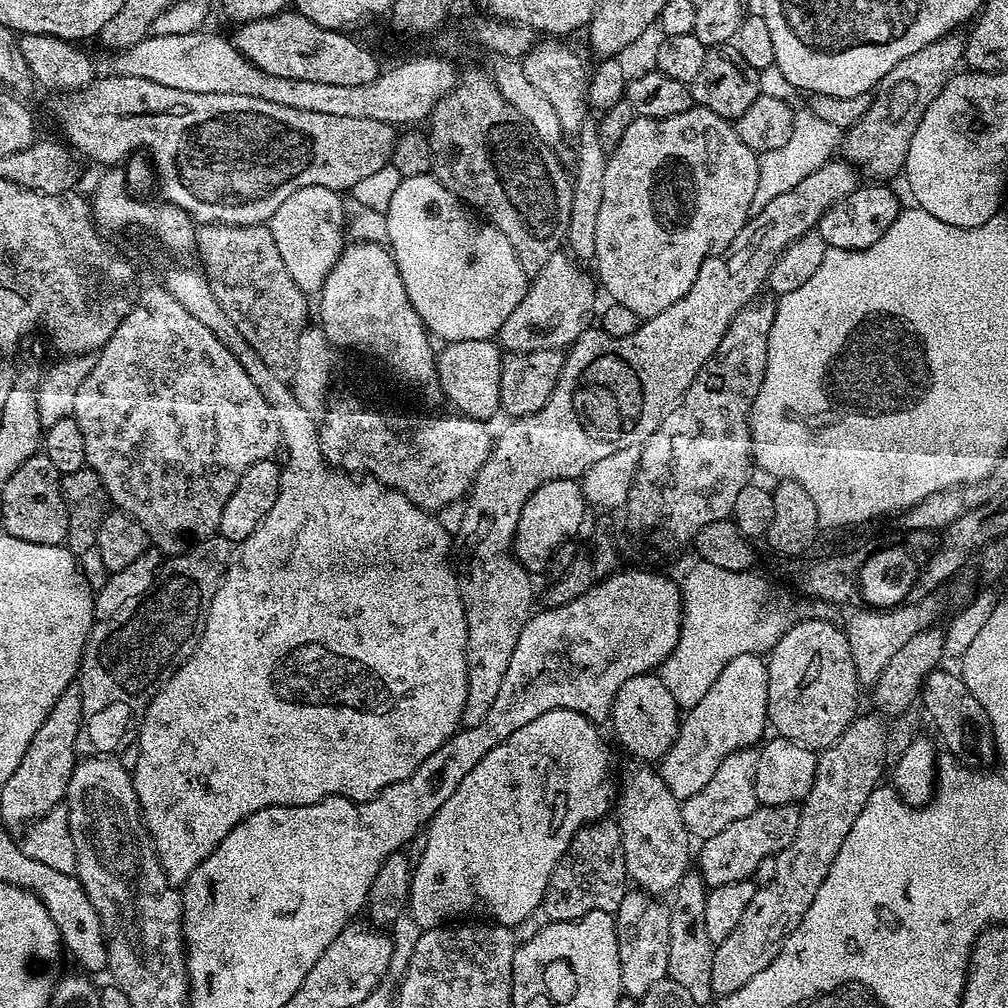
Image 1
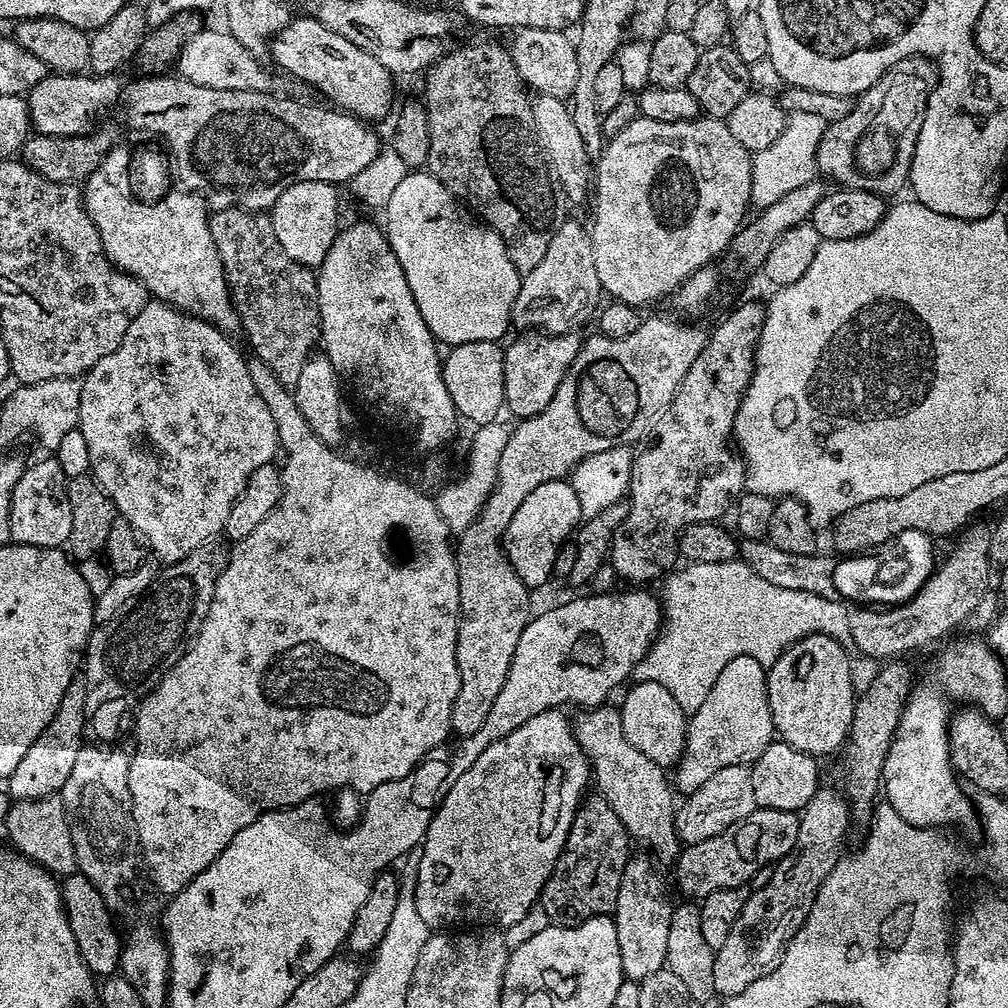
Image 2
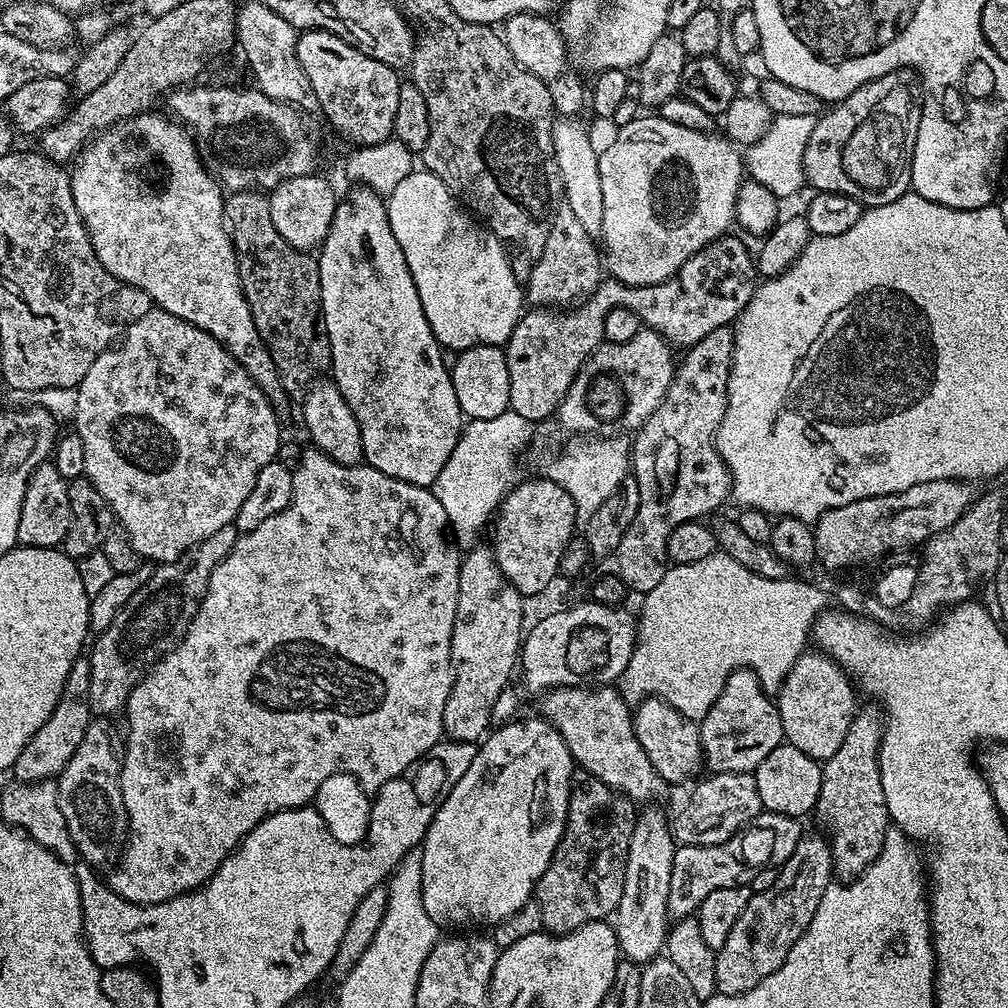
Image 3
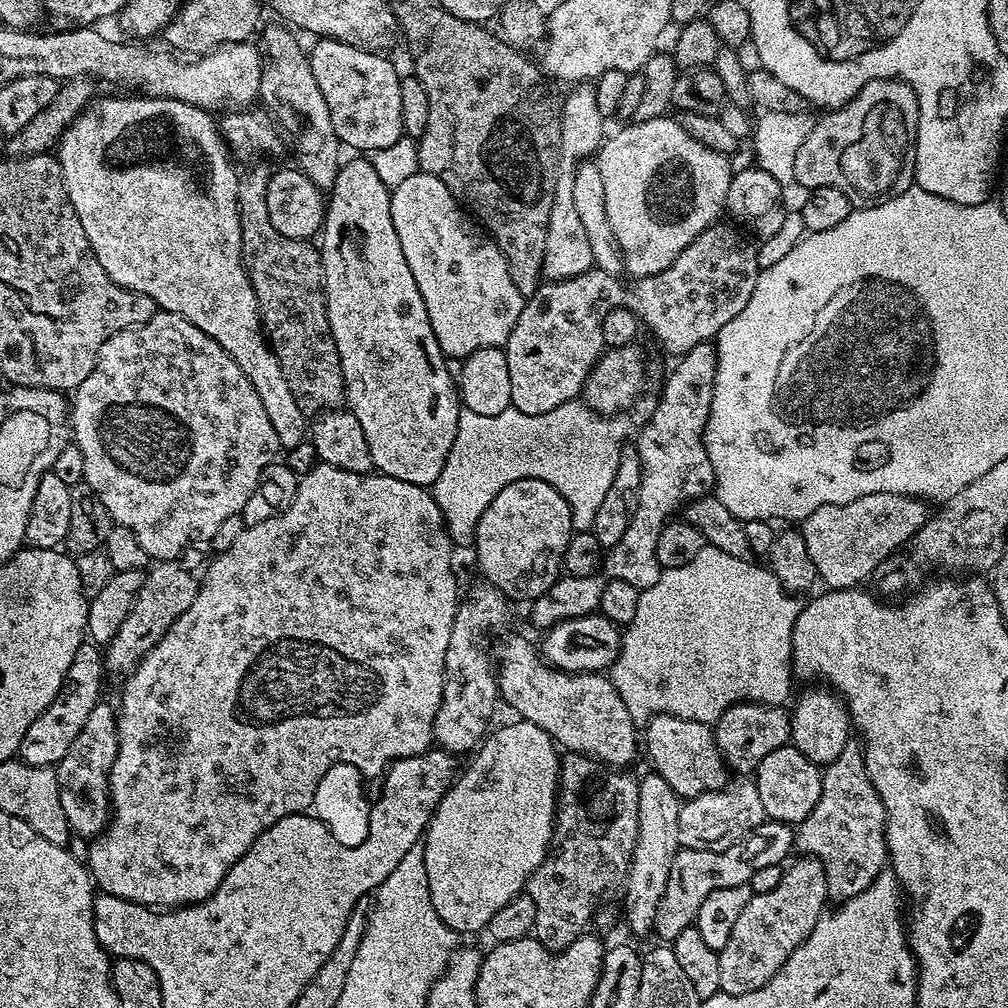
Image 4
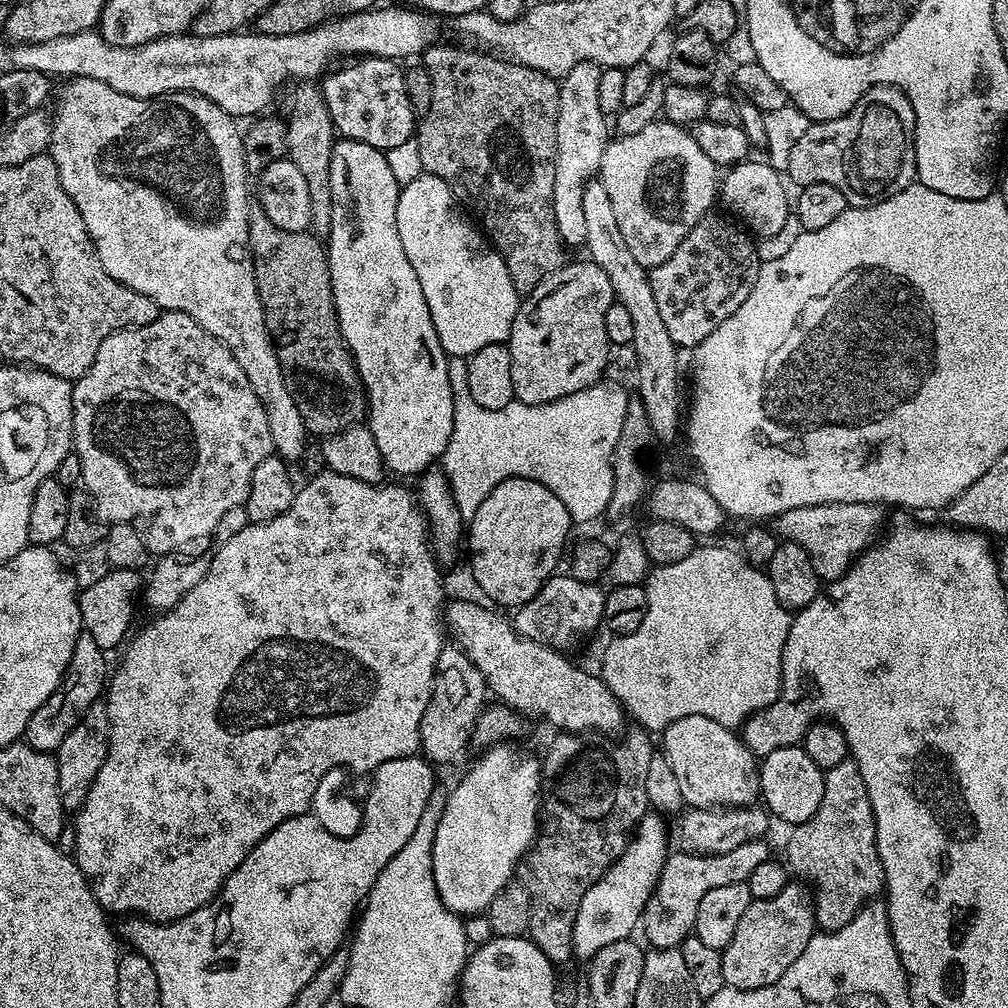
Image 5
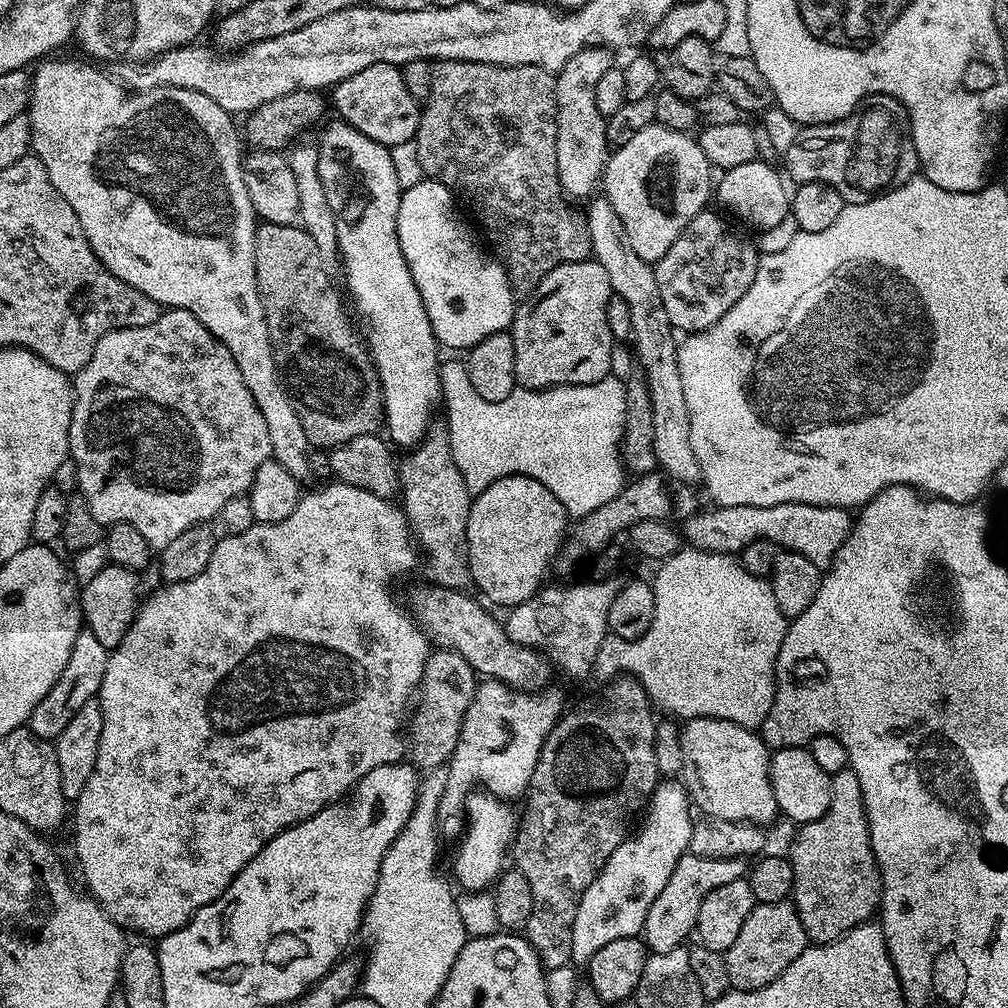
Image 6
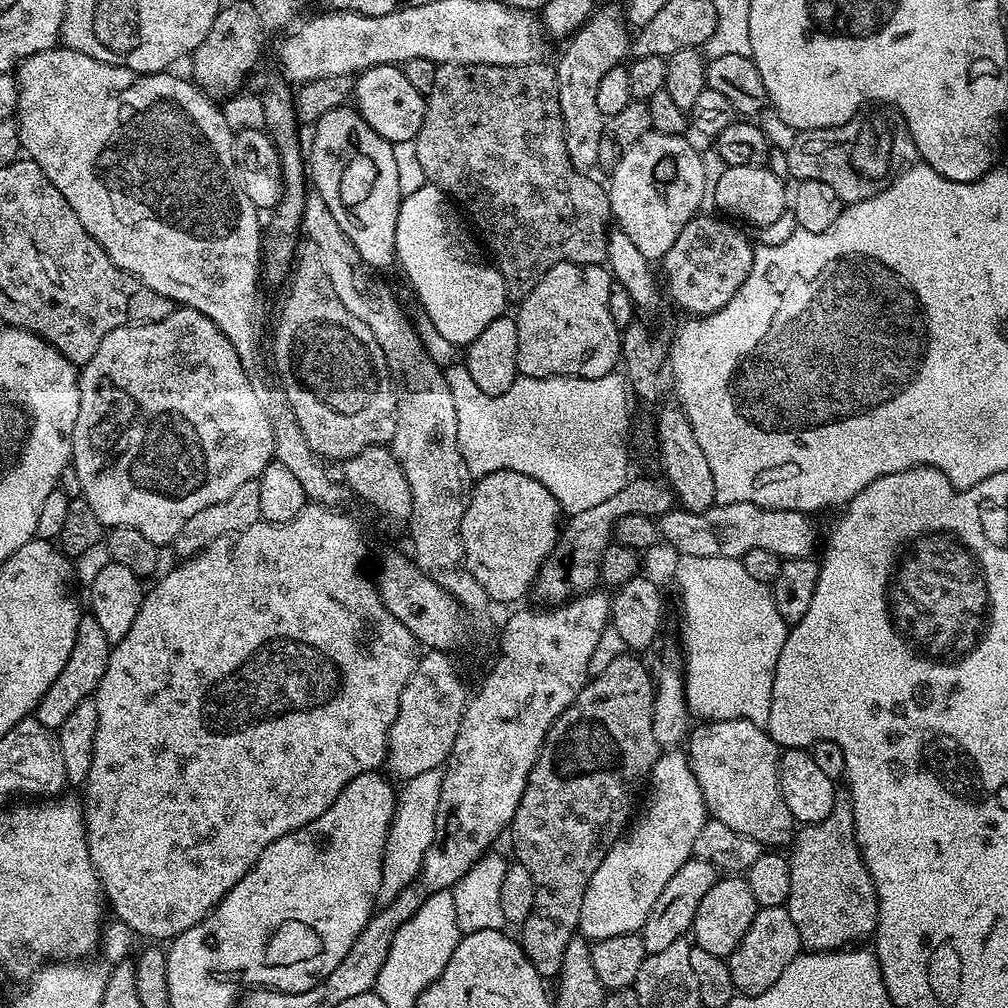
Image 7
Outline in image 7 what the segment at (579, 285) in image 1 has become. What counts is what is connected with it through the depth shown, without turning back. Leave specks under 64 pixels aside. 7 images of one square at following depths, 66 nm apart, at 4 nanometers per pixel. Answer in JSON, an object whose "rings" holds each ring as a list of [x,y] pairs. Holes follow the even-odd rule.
{"rings":[[[597,11],[567,41],[560,61],[555,61],[556,81],[558,82],[558,106],[562,110],[564,141],[570,154],[570,162],[575,168],[592,170],[599,165],[598,146],[604,133],[605,117],[598,110],[598,82],[606,70],[614,70],[620,60],[630,52],[630,32],[625,21],[612,12]]]}

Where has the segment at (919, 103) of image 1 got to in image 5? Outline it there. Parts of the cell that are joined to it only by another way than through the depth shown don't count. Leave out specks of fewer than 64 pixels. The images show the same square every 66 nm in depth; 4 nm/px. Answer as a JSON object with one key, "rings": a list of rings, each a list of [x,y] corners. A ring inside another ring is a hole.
{"rings":[[[880,84],[869,92],[862,93],[856,99],[856,105],[846,114],[833,120],[817,120],[809,123],[806,134],[802,134],[794,150],[790,150],[786,176],[789,181],[792,179],[796,186],[806,184],[834,186],[834,190],[842,190],[849,205],[857,208],[868,208],[879,200],[885,200],[906,190],[906,186],[910,186],[918,176],[916,115],[914,106],[910,106],[910,98],[906,98],[901,88]]]}

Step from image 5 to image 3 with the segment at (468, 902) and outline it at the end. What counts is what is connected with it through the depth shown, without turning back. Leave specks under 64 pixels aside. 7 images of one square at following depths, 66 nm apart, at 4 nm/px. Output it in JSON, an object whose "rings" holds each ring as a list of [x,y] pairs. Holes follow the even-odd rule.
{"rings":[[[519,720],[501,723],[485,735],[476,749],[474,762],[470,762],[470,770],[458,778],[446,802],[434,814],[422,841],[422,900],[437,926],[488,923],[495,926],[510,918],[514,911],[512,884],[520,880],[524,840],[531,838],[532,828],[547,826],[548,812],[568,811],[574,783],[572,752],[550,721]]]}

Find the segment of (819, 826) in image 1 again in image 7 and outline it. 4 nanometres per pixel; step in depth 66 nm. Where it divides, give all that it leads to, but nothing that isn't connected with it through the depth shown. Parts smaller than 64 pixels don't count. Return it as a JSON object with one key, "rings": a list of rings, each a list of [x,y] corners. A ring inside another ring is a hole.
{"rings":[[[787,907],[760,908],[754,914],[754,922],[750,922],[750,930],[746,930],[742,942],[726,957],[737,993],[757,996],[762,994],[762,990],[770,990],[770,986],[778,982],[782,970],[786,970],[786,966],[790,966],[790,962],[794,962],[801,952],[798,930],[790,919]]]}

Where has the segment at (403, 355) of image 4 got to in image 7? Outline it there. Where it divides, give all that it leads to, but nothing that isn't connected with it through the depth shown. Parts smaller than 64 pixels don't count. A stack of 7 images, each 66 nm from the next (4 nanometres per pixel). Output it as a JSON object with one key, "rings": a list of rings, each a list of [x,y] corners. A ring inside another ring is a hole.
{"rings":[[[352,106],[326,110],[326,114],[316,120],[311,132],[312,149],[309,147],[306,152],[306,168],[310,173],[311,187],[312,184],[316,187],[313,188],[315,195],[320,196],[326,206],[330,206],[330,214],[334,214],[338,226],[342,226],[342,234],[346,234],[369,269],[384,268],[388,263],[391,265],[396,254],[396,227],[402,199],[391,142],[374,134],[374,130],[366,126],[364,119]]]}

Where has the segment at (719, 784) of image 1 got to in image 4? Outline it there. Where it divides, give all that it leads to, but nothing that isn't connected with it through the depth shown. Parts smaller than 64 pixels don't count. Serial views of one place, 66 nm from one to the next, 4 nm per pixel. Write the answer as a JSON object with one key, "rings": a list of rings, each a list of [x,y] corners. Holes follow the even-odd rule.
{"rings":[[[751,779],[736,780],[713,792],[703,792],[697,796],[685,799],[678,814],[678,842],[681,848],[690,850],[726,850],[740,843],[746,836],[753,835],[765,823],[766,817],[762,810],[762,798],[758,798],[758,790]]]}

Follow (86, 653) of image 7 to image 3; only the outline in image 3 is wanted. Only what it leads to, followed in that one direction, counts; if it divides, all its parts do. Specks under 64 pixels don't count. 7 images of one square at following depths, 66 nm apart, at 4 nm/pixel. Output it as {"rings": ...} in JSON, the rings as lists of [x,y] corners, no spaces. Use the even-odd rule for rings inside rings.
{"rings":[[[81,658],[70,666],[70,674],[66,678],[66,686],[46,722],[26,742],[22,754],[18,754],[14,765],[15,779],[20,782],[30,780],[50,780],[59,777],[60,772],[70,762],[74,750],[78,750],[78,742],[82,742],[82,734],[86,734],[90,723],[88,707],[88,691],[90,690],[90,666],[87,659]]]}

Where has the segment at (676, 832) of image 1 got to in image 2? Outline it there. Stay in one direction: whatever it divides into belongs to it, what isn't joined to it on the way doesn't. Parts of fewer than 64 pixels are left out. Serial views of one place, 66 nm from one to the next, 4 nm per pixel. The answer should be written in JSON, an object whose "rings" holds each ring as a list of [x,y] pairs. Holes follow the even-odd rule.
{"rings":[[[601,706],[591,710],[577,711],[574,716],[574,731],[578,746],[586,754],[594,784],[599,795],[616,814],[622,818],[629,837],[636,840],[661,865],[671,865],[680,855],[682,841],[676,833],[676,809],[678,800],[672,797],[672,788],[668,785],[669,773],[660,765],[650,762],[642,750],[634,750],[625,731],[622,730],[622,718],[615,707]]]}

